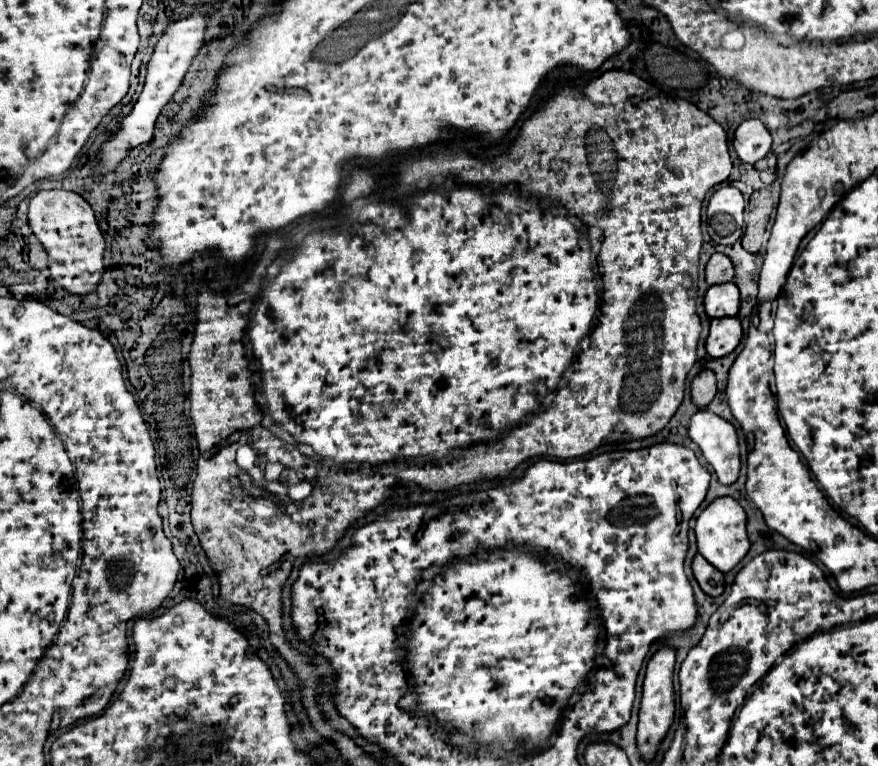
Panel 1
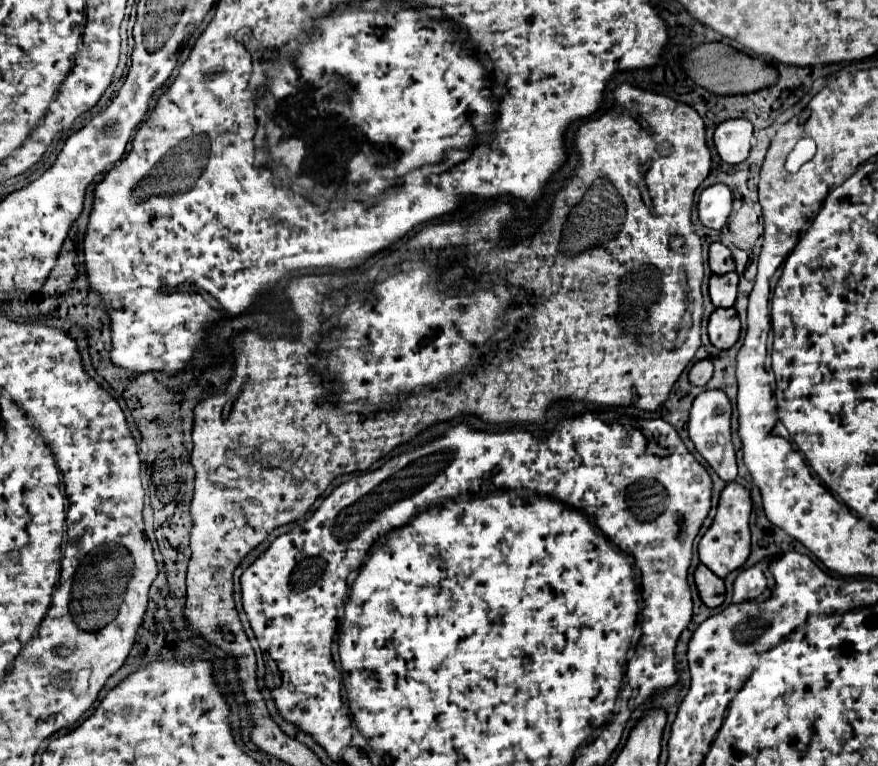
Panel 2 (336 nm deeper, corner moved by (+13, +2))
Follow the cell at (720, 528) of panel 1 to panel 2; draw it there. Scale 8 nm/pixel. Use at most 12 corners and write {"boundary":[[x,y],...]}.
{"boundary":[[723,489],[699,559],[715,575],[751,553],[749,489]]}

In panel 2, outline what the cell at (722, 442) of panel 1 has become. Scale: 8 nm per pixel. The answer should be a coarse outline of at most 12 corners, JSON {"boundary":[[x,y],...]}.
{"boundary":[[695,397],[689,437],[723,481],[737,477],[731,401]]}

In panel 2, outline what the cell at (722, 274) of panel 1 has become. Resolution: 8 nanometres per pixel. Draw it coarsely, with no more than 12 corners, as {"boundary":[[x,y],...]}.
{"boundary":[[711,243],[709,267],[717,275],[735,271],[729,247]]}

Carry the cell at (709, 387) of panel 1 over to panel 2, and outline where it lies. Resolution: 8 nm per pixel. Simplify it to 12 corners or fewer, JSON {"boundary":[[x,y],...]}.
{"boundary":[[709,359],[697,361],[689,371],[691,385],[705,385],[713,377]]}

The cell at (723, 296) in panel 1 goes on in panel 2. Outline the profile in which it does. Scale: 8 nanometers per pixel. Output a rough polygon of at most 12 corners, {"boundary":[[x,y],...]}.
{"boundary":[[737,273],[711,275],[709,295],[715,307],[733,307]]}

